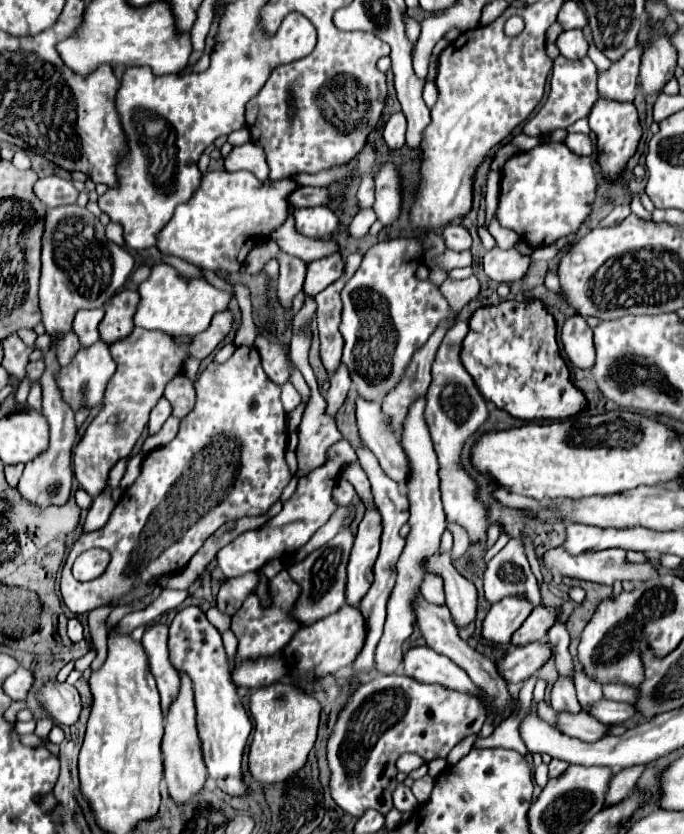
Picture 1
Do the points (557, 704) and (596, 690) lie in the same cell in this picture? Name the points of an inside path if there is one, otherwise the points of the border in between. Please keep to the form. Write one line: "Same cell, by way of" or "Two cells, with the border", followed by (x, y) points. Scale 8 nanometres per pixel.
Two cells, with the border (573, 680), (577, 691), (577, 700), (581, 705), (581, 712)

